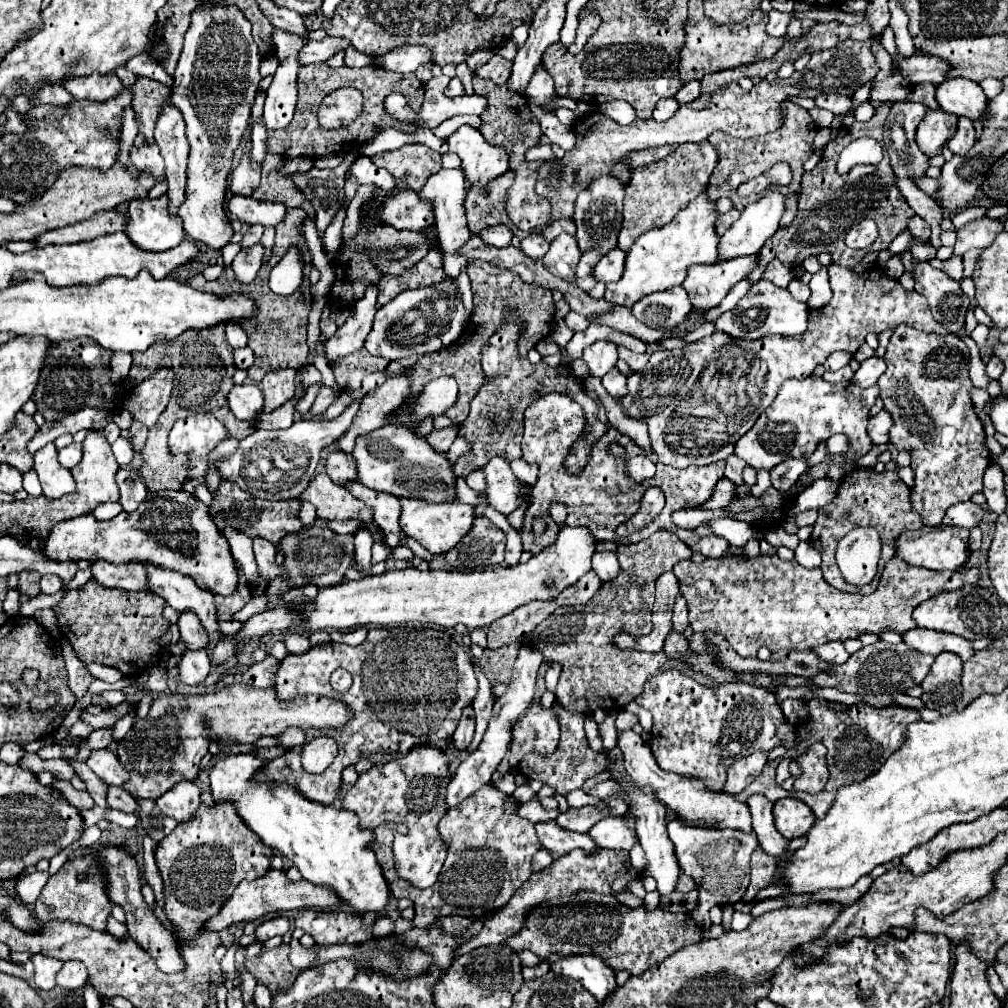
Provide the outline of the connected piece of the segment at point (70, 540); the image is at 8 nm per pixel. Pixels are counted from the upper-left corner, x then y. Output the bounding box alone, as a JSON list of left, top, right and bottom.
[43,491,239,597]

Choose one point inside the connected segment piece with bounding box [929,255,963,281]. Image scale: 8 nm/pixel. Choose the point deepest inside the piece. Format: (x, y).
(953, 266)

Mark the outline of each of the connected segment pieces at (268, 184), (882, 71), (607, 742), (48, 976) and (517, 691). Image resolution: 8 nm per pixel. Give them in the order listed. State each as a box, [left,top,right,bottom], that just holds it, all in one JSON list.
[[253,155,315,215],[870,38,893,82],[599,711,617,751],[31,955,61,991],[445,641,543,807]]

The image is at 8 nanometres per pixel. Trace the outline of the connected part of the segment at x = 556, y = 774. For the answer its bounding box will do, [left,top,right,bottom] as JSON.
[519,701,611,795]

